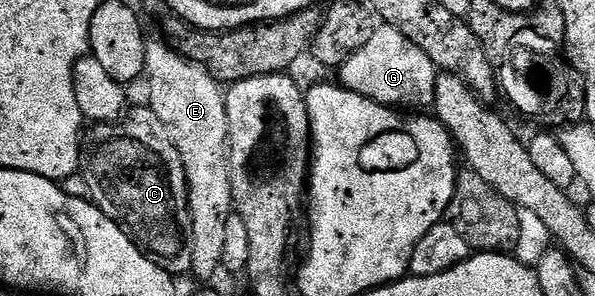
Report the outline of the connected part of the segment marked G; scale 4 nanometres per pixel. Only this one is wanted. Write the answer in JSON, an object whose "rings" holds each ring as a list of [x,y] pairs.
{"rings":[[[381,25],[374,36],[370,36],[370,44],[366,44],[366,48],[354,52],[354,56],[341,64],[338,74],[339,85],[383,106],[405,106],[408,112],[424,112],[427,106],[429,109],[436,104],[437,66],[426,52],[422,52],[422,48],[418,48],[418,44],[406,40],[406,36],[393,26]]]}

